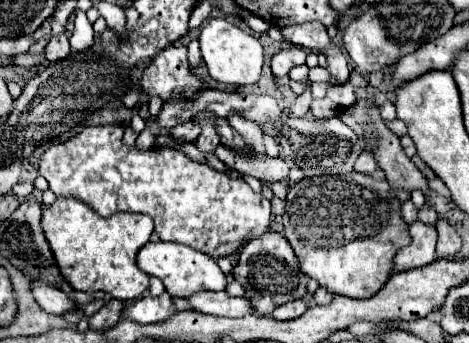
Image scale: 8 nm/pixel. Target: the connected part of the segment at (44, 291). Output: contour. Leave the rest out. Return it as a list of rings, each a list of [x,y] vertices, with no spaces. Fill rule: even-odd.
[[[31,282],[31,292],[35,296],[35,300],[39,302],[39,306],[49,312],[49,314],[55,314],[55,316],[61,316],[69,310],[75,308],[75,304],[67,298],[65,292],[57,290],[55,286],[47,286],[45,282]]]

